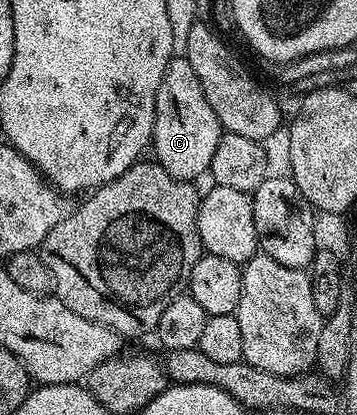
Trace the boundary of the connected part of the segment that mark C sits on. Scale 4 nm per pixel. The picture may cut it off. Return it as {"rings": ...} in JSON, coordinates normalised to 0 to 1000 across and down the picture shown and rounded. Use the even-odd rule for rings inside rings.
{"rings":[[[482,137],[479,152],[462,164],[462,183],[451,183],[451,212],[440,212],[423,320],[431,388],[462,405],[473,424],[521,439],[557,434],[566,419],[571,427],[588,412],[597,366],[608,366],[613,330],[627,318],[608,289],[608,270],[597,270],[585,241],[574,241],[574,222],[563,222],[563,193],[552,193],[541,154],[529,154],[524,137]]]}

